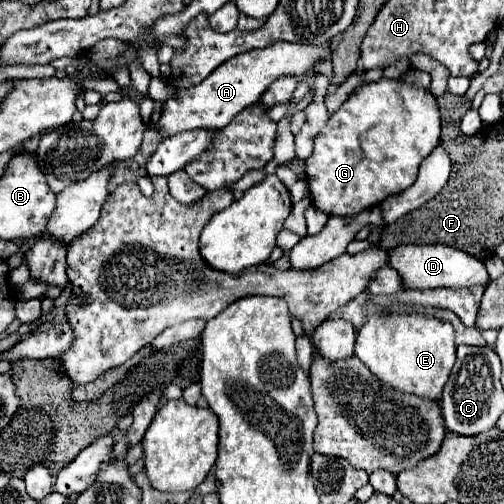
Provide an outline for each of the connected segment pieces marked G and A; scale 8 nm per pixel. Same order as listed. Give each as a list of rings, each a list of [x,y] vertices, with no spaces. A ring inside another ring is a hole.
[[[387,78],[363,84],[359,90],[349,94],[341,108],[321,128],[321,132],[315,136],[313,154],[305,160],[305,176],[313,206],[327,216],[349,218],[367,208],[379,206],[387,196],[403,192],[415,182],[421,160],[425,160],[425,156],[437,148],[439,132],[439,106],[427,88],[405,86],[399,80]]]
[[[277,42],[263,50],[243,52],[241,56],[235,56],[233,60],[227,60],[209,76],[209,80],[203,80],[201,84],[177,90],[175,96],[171,96],[161,110],[159,130],[163,136],[173,136],[185,130],[197,130],[197,128],[225,128],[241,110],[255,104],[265,88],[273,84],[273,80],[279,80],[279,76],[293,76],[297,82],[311,84],[317,76],[315,64],[331,60],[331,46],[325,44],[291,44],[291,42]]]

